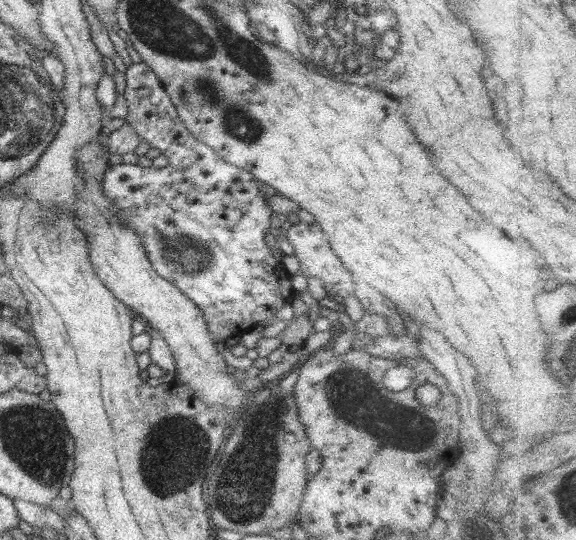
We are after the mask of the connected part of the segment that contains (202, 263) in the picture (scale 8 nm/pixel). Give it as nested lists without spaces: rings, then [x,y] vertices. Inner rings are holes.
[[[143,61],[140,63],[131,63],[125,73],[126,89],[124,90],[124,96],[125,101],[127,101],[127,115],[124,120],[134,128],[134,131],[144,142],[147,142],[147,144],[150,144],[153,148],[157,148],[160,154],[168,158],[169,163],[163,168],[155,168],[153,166],[140,167],[137,164],[110,166],[104,174],[102,186],[105,193],[104,197],[111,199],[113,204],[118,208],[118,219],[126,225],[129,225],[132,229],[135,229],[137,236],[140,236],[141,244],[143,244],[143,248],[145,248],[148,259],[155,269],[155,272],[157,272],[161,278],[167,280],[167,282],[173,283],[195,306],[201,309],[212,340],[218,342],[220,338],[227,339],[233,338],[233,336],[241,336],[256,325],[261,325],[261,322],[268,322],[272,316],[275,316],[275,314],[283,308],[283,305],[290,302],[294,291],[291,274],[287,272],[287,269],[285,269],[281,261],[275,259],[271,248],[265,243],[265,234],[267,234],[269,227],[272,226],[271,217],[274,213],[272,208],[266,205],[268,197],[259,189],[261,188],[261,183],[259,183],[250,172],[225,162],[215,150],[209,148],[209,146],[201,142],[200,139],[195,138],[195,135],[185,126],[185,123],[179,118],[179,115],[177,115],[175,106],[173,106],[169,96],[165,93],[165,89],[159,82],[157,75],[147,64]],[[139,88],[149,88],[149,96],[145,99],[139,98],[137,95]]]

